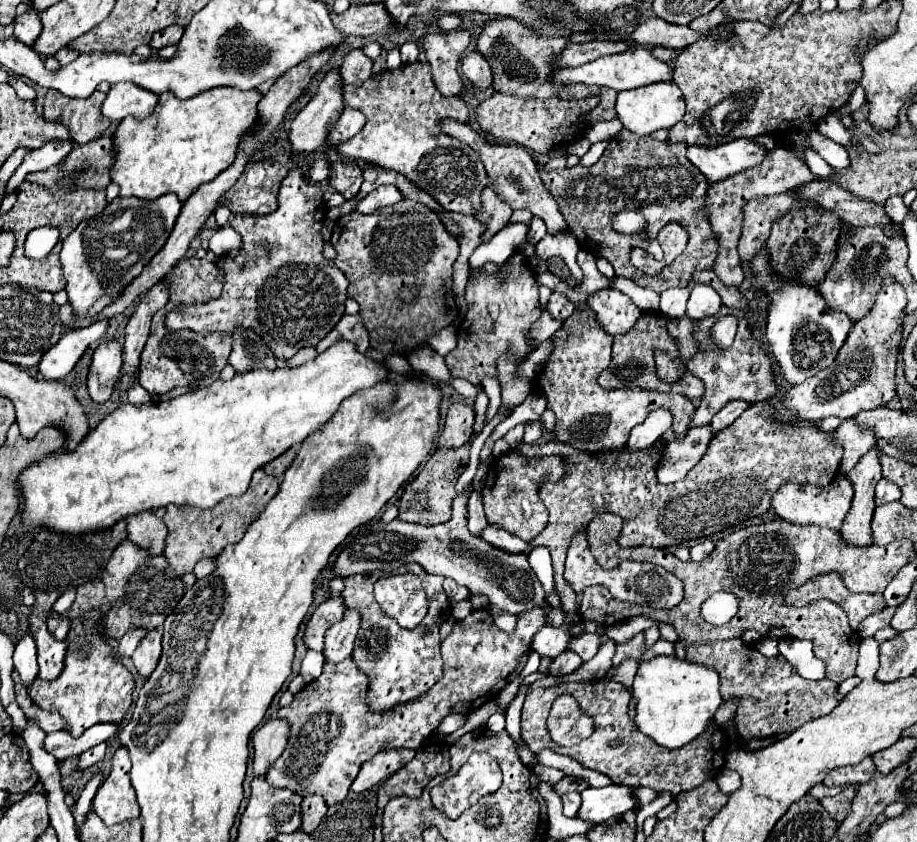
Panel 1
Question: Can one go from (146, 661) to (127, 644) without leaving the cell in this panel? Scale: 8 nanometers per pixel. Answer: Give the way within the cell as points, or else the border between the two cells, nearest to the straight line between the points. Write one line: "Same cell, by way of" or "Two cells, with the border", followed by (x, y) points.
Two cells, with the border (131, 659), (132, 655), (135, 653), (135, 650), (138, 648), (140, 641), (143, 640), (145, 632)

